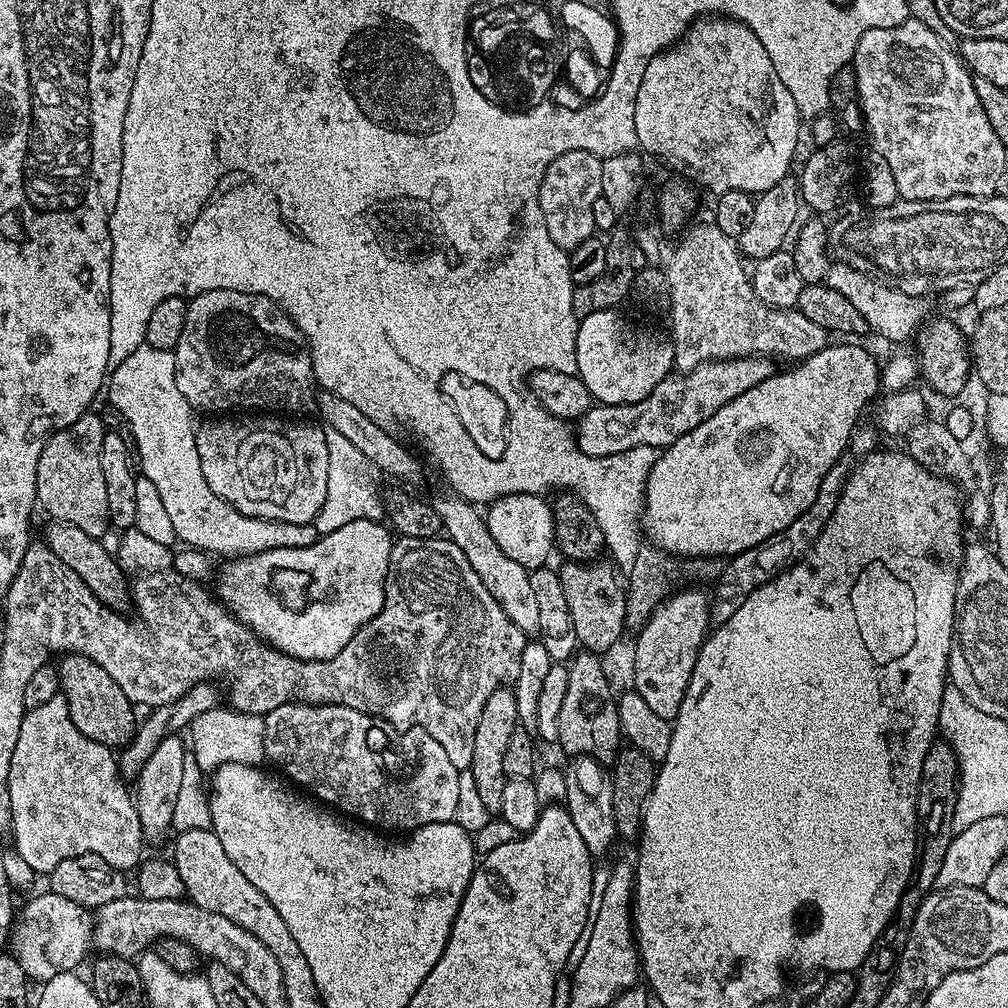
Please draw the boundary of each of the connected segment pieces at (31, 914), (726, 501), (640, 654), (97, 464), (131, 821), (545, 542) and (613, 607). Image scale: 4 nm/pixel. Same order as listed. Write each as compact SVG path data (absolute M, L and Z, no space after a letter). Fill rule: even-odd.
M45 890L40 892L24 908L24 921L15 925L10 936L10 948L14 953L17 962L26 970L29 981L43 982L54 978L63 972L71 972L79 969L79 964L83 962L84 955L92 943L92 926L94 916L89 909L83 908L78 902L70 902L70 898L62 898L62 894Z
M840 342L844 344L829 343L818 354L807 356L804 360L799 361L789 372L777 371L772 376L762 382L758 382L744 394L738 394L738 398L726 403L716 414L706 418L701 425L694 427L688 434L678 438L676 442L668 448L663 449L657 455L654 462L654 470L650 470L650 478L646 482L644 491L644 515L642 517L642 528L646 533L647 539L661 548L664 552L671 552L681 558L699 558L701 556L718 556L721 558L731 558L737 556L740 552L750 550L754 546L766 542L774 534L786 530L794 518L798 518L801 509L796 505L796 500L807 502L812 500L818 494L818 486L827 472L833 471L837 466L836 459L851 445L852 433L856 431L861 423L860 411L864 407L869 407L870 402L877 399L881 391L880 374L881 365L876 364L876 360L864 348L852 344L856 342Z
M688 586L673 591L635 633L631 687L645 700L646 706L658 714L658 718L666 718L669 722L675 721L682 698L686 698L686 686L690 686L694 662L710 631L710 596L707 591L699 592L696 588L699 587Z
M89 410L70 426L58 430L46 442L42 450L42 458L38 458L38 474L36 475L36 503L41 509L52 515L53 521L70 526L78 526L85 534L97 538L107 537L110 532L108 507L106 506L106 482L102 478L102 438L106 425Z
M55 695L37 708L29 707L22 718L22 734L18 734L18 747L10 762L10 839L16 843L21 862L36 872L51 874L63 860L89 852L119 872L127 873L139 865L146 847L133 793L120 775L113 749L94 738L86 738L70 722L70 710L63 695Z
M510 494L492 501L486 508L486 523L490 530L490 538L498 542L498 550L509 558L514 558L523 568L529 570L543 568L549 563L548 555L553 555L556 531L552 521L552 505L544 496L534 494Z
M564 562L558 571L566 602L570 605L570 618L574 618L574 634L581 649L605 654L626 632L626 592L612 573L613 565L601 562Z

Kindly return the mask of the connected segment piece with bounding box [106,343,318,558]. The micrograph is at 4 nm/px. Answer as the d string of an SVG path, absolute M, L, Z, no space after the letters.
M146 343L141 344L138 350L134 350L134 354L130 354L130 358L126 358L126 362L111 369L106 380L106 396L107 392L109 402L120 411L121 418L128 423L128 428L132 431L130 440L138 457L139 471L154 482L180 544L189 544L190 547L201 548L204 552L217 552L220 558L235 558L253 556L275 548L310 546L318 539L318 528L315 523L295 524L247 516L238 511L233 504L218 498L214 490L210 490L210 482L206 482L206 477L202 475L202 462L198 462L198 424L197 421L192 421L194 409L186 402L186 398L182 398L182 390L178 390L175 351L167 352L152 348Z

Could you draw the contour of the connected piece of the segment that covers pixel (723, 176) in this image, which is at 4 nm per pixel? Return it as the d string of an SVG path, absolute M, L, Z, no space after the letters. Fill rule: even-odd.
M716 16L693 21L688 31L684 33L673 47L660 52L659 55L648 63L646 74L642 76L642 82L635 98L632 126L638 131L645 148L651 149L651 152L658 156L661 165L682 172L680 174L685 179L692 179L699 187L704 186L712 191L713 195L717 196L730 190L759 194L770 189L771 186L774 186L786 175L789 175L791 171L790 166L798 146L800 123L802 123L802 117L797 110L796 102L791 97L790 90L787 89L786 84L778 76L773 62L766 54L765 48L762 46L762 42L759 42L757 35L743 21Z

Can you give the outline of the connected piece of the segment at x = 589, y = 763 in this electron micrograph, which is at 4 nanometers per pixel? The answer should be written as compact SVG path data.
M574 756L567 762L562 768L566 782L563 807L568 809L570 822L574 822L582 842L586 842L586 850L590 850L594 858L600 858L611 850L612 840L617 839L612 777L609 769L593 756Z

